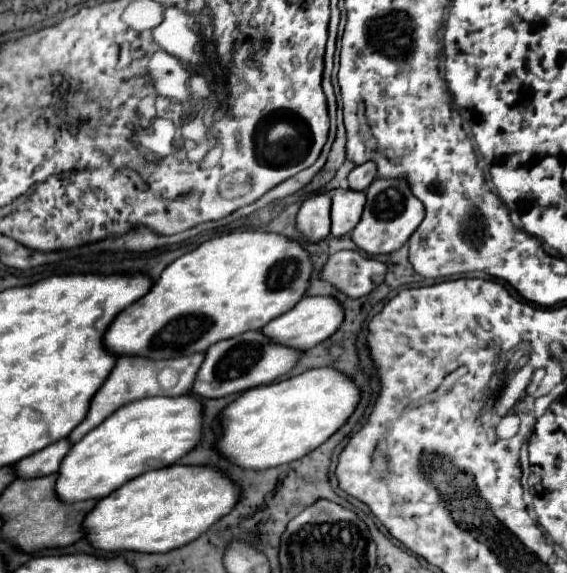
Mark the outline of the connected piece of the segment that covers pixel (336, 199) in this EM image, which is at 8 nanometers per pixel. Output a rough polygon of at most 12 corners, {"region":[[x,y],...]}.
{"region":[[333,190],[331,234],[351,232],[363,212],[365,194]]}

